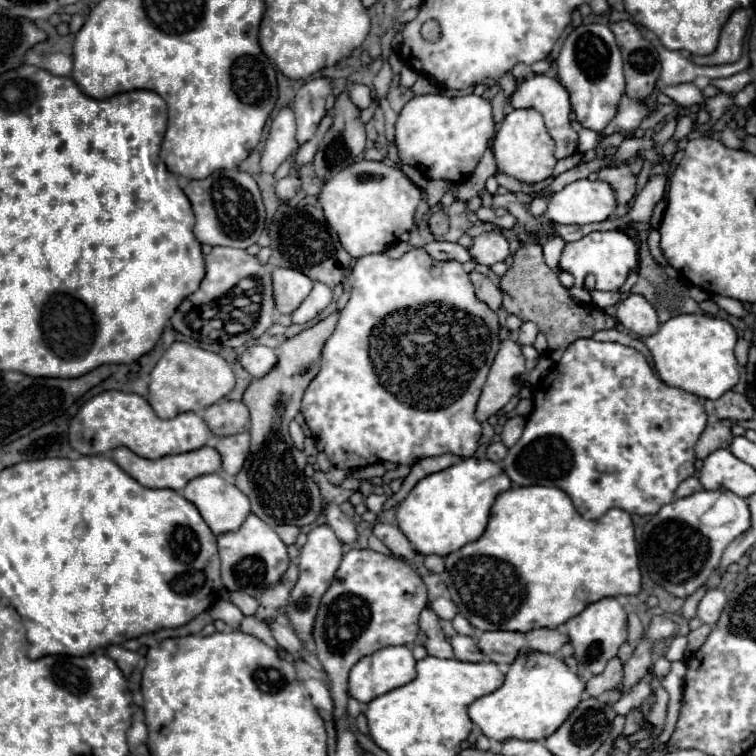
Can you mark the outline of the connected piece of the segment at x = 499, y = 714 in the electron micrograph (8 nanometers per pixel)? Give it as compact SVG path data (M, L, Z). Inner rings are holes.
M526 653L518 655L518 659L510 665L504 685L494 693L476 699L468 707L468 715L472 723L478 725L480 731L494 741L542 741L566 721L570 711L574 711L574 707L580 703L582 691L584 683L574 671L568 669L562 659L544 653Z

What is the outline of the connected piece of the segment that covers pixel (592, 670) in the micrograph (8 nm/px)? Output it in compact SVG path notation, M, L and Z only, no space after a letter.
M614 597L600 599L592 605L588 605L580 615L568 619L564 623L566 635L570 637L570 643L574 647L574 659L578 661L576 673L582 679L600 675L604 671L604 665L616 657L618 647L626 641L626 613L620 607L620 603Z

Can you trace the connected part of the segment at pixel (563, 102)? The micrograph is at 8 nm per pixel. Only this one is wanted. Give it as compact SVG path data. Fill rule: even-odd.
M530 75L530 77L522 79L510 97L510 105L514 109L536 109L544 117L546 129L556 143L556 153L554 153L556 159L564 159L578 151L578 145L576 145L578 133L574 129L570 129L570 119L568 119L568 115L570 115L568 93L556 79L552 79L548 75Z

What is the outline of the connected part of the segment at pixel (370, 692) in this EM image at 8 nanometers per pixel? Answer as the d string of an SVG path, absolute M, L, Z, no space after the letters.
M400 645L400 647L384 647L368 657L362 657L350 671L350 681L348 681L348 693L358 699L360 703L370 703L374 697L380 697L396 687L402 687L410 683L416 677L416 659L412 657L410 647Z

